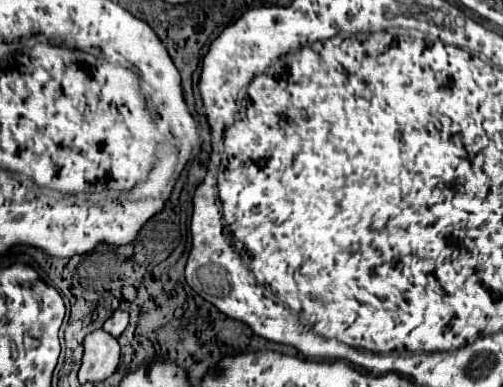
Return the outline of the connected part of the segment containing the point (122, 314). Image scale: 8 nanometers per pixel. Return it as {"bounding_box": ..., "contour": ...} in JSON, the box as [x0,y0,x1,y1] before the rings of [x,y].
{"bounding_box":[103,310,129,340],"contour":[[[115,310],[115,314],[103,324],[103,330],[117,340],[127,328],[127,324],[129,324],[129,314],[125,310]]]}

